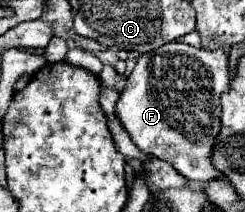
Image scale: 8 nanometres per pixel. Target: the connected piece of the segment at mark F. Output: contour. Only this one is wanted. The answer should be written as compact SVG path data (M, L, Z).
M169 42L155 50L153 54L143 54L137 58L133 72L127 76L123 94L115 104L115 116L119 118L121 126L127 130L127 134L141 152L169 162L187 180L209 182L223 176L211 162L211 150L221 130L219 96L227 90L229 90L229 70L227 54L223 48L199 50L183 42Z

